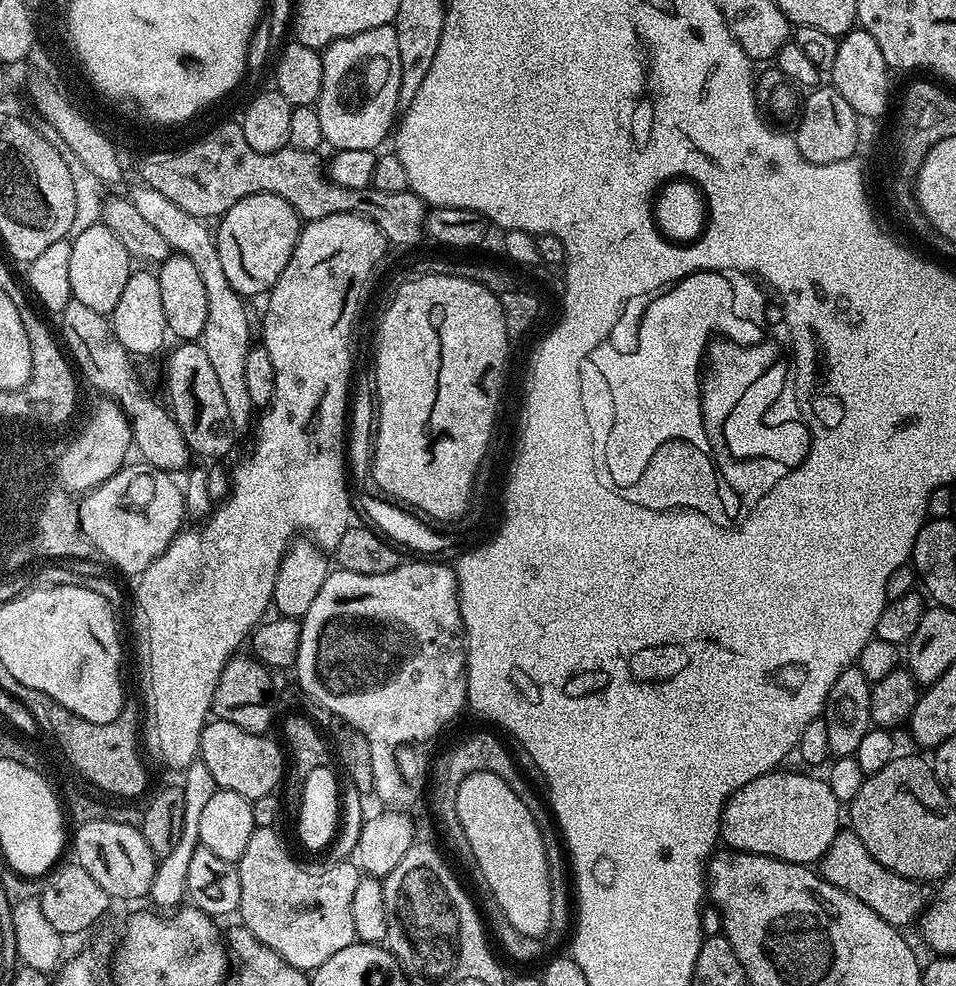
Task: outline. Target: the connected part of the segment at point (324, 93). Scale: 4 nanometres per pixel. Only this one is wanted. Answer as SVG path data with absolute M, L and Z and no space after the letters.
M392 24L386 26L378 26L374 30L366 30L362 34L354 34L347 36L341 40L335 40L334 43L328 45L322 52L322 90L318 94L314 105L319 120L322 121L322 134L324 135L325 145L331 146L336 150L376 150L384 139L389 139L390 133L393 131L394 125L398 120L398 109L400 103L400 59L398 58L398 34Z

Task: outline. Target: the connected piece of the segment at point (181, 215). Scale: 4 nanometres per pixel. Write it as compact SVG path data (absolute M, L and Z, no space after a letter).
M136 182L128 199L142 218L158 234L165 238L171 251L190 259L197 273L201 275L202 286L206 291L206 325L200 343L206 354L209 355L210 366L217 375L218 386L225 395L226 410L229 411L231 426L235 433L240 434L251 427L254 418L254 406L250 402L246 383L246 354L252 345L250 338L250 320L244 306L245 301L226 279L223 273L222 262L219 261L215 235L205 221L186 213L180 206L176 206L170 198L154 190L148 184Z

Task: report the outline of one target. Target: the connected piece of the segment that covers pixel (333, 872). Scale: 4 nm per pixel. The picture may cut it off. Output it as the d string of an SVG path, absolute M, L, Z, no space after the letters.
M257 828L250 834L250 842L246 842L246 850L242 850L242 858L238 862L240 869L240 906L243 927L252 931L266 946L270 946L282 959L290 962L290 966L315 970L326 962L326 958L334 958L338 950L346 950L356 940L354 918L350 914L350 902L354 899L354 886L358 886L361 871L355 863L332 864L325 872L307 872L300 864L292 861L290 853L284 849L276 828Z

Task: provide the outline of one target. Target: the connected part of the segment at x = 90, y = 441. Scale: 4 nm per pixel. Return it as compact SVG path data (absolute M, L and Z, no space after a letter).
M104 398L99 402L101 404L93 410L88 425L81 432L75 433L77 444L69 444L67 456L64 456L63 463L60 463L61 484L75 494L81 494L88 489L95 490L100 485L109 483L116 473L125 467L129 459L128 448L130 452L133 447L132 426L128 423L128 415L111 398Z

